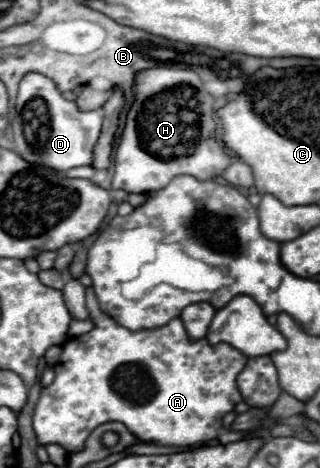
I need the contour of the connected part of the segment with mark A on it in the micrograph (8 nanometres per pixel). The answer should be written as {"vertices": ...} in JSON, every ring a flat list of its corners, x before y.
{"vertices":[[86,288,86,308,94,328,78,338,64,342,62,358,54,366,54,382,42,390,34,410,34,432,40,444,60,444,66,452,78,452,84,448,88,434,104,422,124,422,142,442,158,442,166,446,196,448,218,436,222,416,228,414,240,400,236,388,236,376,246,366,248,358,230,344,210,346,206,338,192,340,180,318,170,320,166,326,132,332,118,326,110,316,102,314,94,296,94,290]]}

